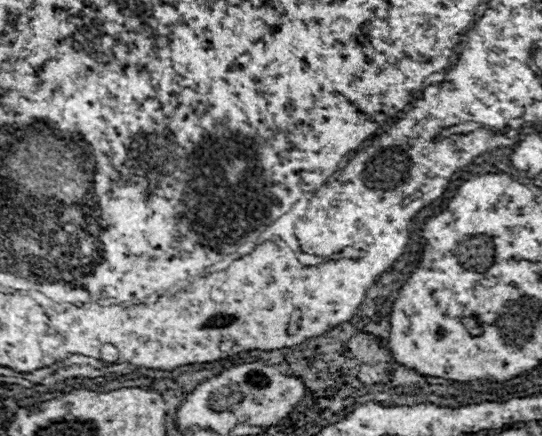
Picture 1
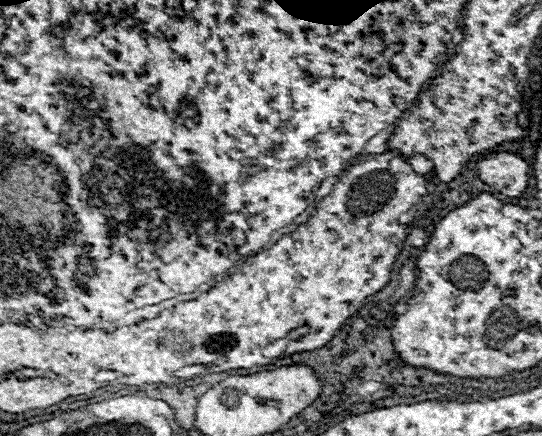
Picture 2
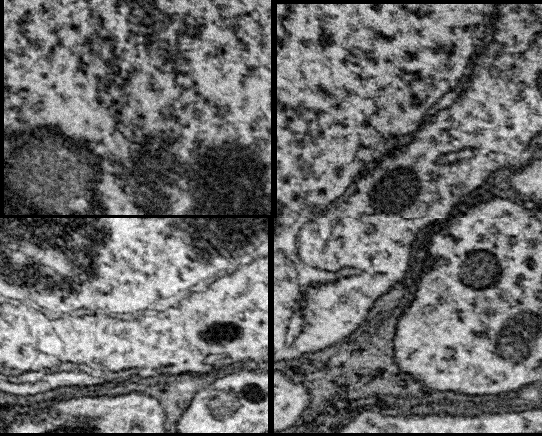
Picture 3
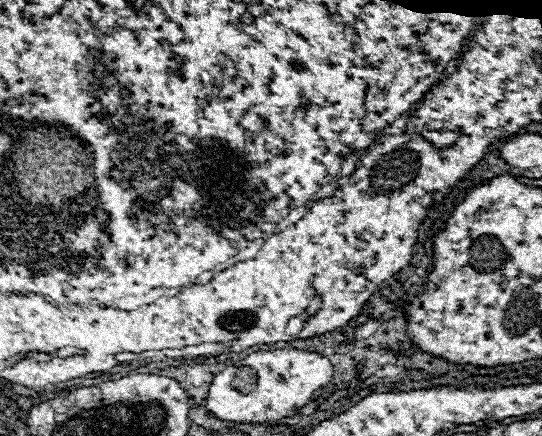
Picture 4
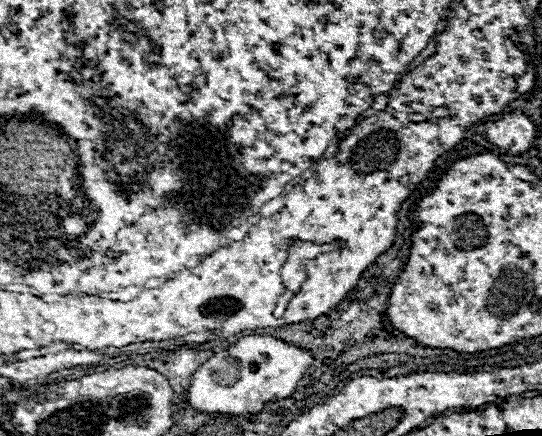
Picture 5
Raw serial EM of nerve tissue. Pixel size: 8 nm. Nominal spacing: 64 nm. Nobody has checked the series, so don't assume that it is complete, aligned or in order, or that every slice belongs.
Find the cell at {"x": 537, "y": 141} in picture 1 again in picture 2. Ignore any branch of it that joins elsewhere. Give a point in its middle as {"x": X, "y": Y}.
{"x": 506, "y": 173}

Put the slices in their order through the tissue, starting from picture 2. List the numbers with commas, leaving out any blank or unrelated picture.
2, 4, 5, 3, 1

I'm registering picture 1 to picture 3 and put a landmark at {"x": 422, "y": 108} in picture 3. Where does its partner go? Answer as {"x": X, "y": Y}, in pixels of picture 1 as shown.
{"x": 415, "y": 85}

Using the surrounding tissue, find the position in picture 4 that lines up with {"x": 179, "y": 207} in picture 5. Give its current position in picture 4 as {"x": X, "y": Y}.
{"x": 195, "y": 219}

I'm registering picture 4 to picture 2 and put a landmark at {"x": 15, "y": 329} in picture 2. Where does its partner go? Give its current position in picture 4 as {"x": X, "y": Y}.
{"x": 36, "y": 304}

